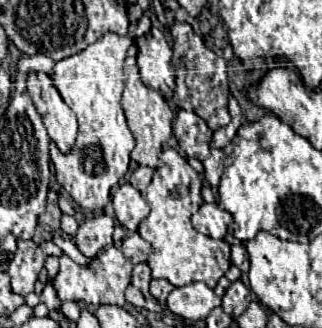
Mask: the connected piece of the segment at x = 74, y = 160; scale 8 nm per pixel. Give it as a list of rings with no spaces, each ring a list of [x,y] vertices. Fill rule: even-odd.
[[[113,33],[101,37],[99,41],[91,43],[77,55],[71,55],[63,61],[57,61],[53,67],[53,81],[59,89],[63,101],[73,109],[79,121],[79,135],[73,149],[67,154],[61,153],[53,142],[50,142],[49,151],[52,164],[55,166],[55,179],[63,187],[63,191],[83,210],[97,213],[110,202],[110,191],[119,183],[119,175],[123,177],[127,171],[127,157],[135,145],[133,133],[127,127],[123,109],[121,109],[121,93],[123,93],[123,61],[127,57],[127,49],[131,47],[129,37],[117,37]],[[84,167],[97,167],[97,173],[83,171]]]

